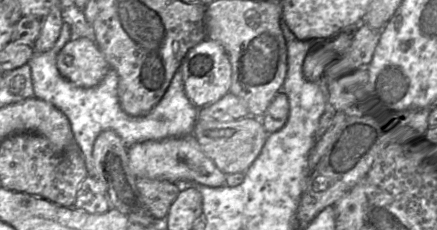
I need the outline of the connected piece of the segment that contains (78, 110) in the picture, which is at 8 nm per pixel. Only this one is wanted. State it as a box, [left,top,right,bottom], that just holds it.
[27,23,199,176]

